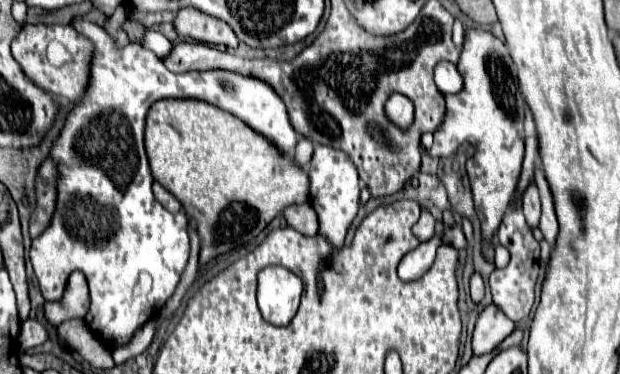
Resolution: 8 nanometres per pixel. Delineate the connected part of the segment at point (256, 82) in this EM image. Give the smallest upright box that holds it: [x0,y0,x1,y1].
[30,21,298,345]

